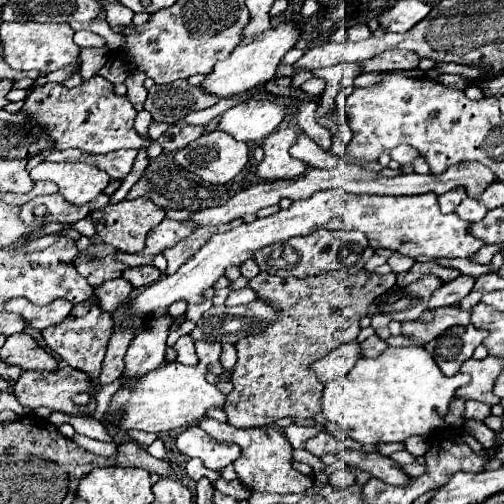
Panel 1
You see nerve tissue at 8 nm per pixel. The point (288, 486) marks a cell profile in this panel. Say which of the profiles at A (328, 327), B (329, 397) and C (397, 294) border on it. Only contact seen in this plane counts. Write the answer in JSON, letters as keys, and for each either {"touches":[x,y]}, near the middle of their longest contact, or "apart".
{"A":{"touches":[248,428]},"B":"apart","C":"apart"}

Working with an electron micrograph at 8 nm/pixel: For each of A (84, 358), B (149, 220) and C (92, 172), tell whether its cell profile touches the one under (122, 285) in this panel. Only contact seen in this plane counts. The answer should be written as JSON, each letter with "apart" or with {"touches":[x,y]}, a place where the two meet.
{"A":{"touches":[100,306]},"B":"apart","C":"apart"}

